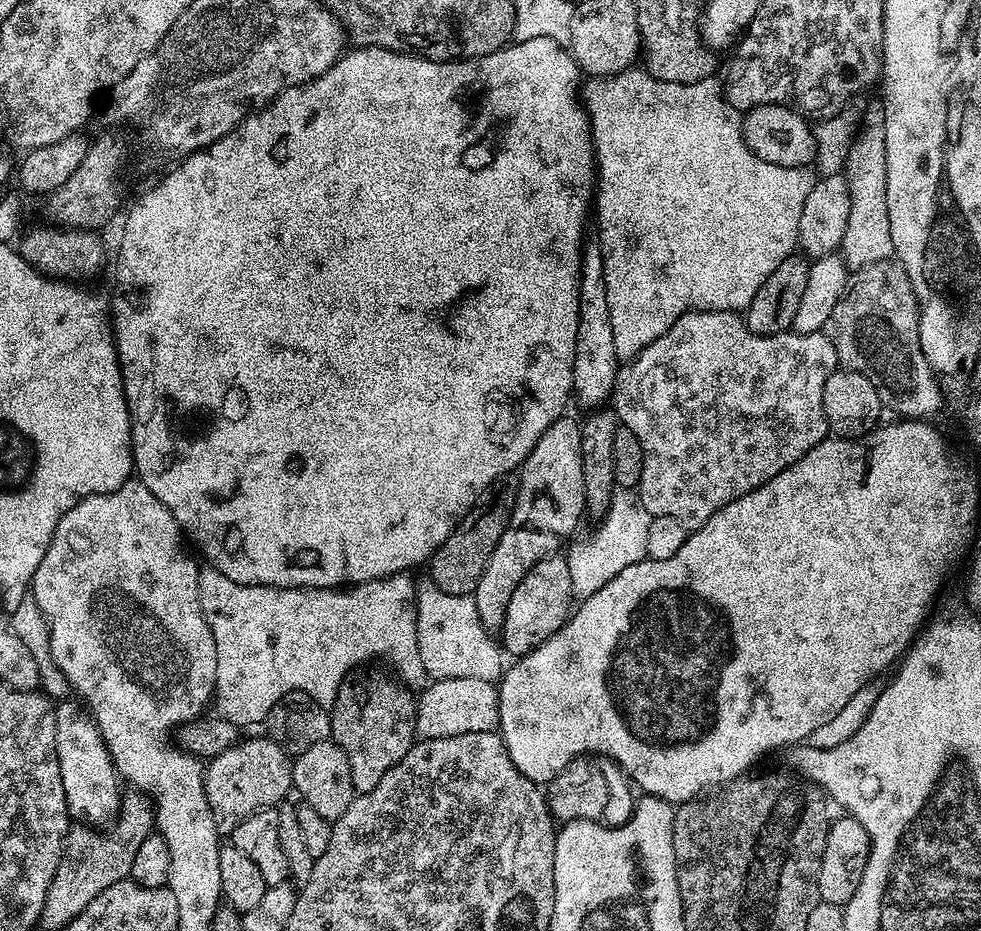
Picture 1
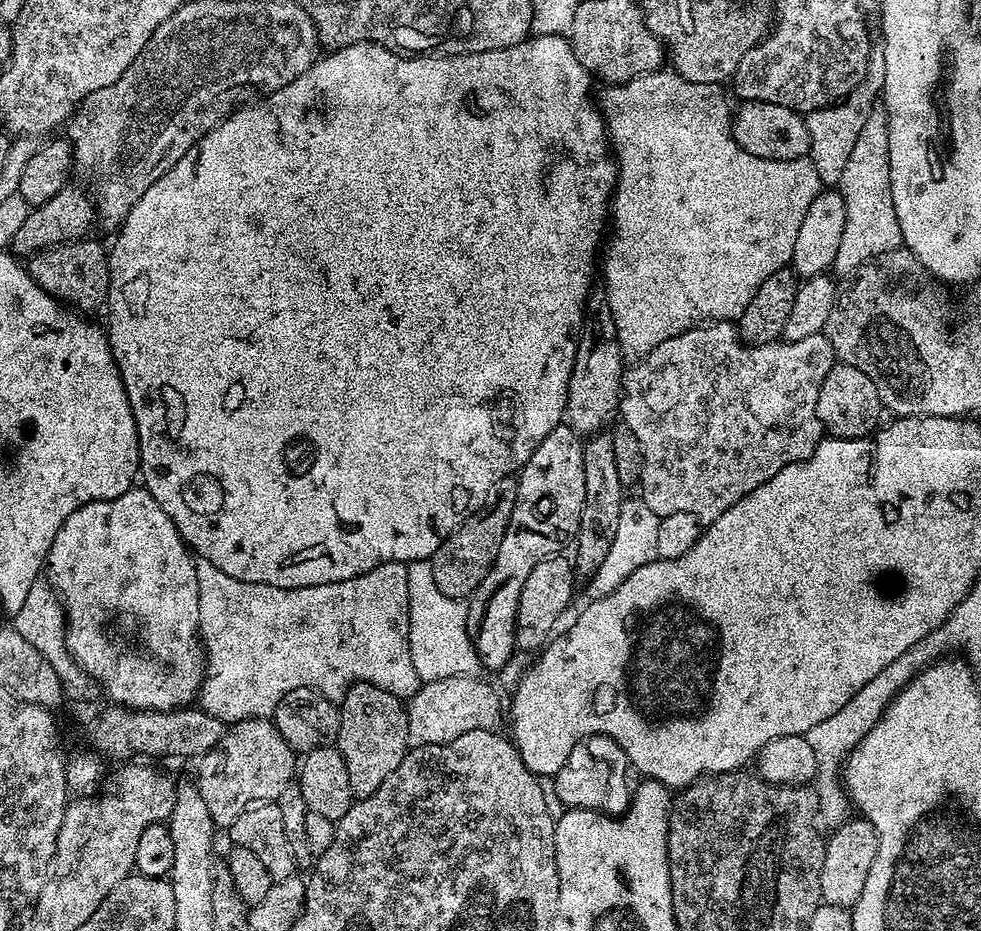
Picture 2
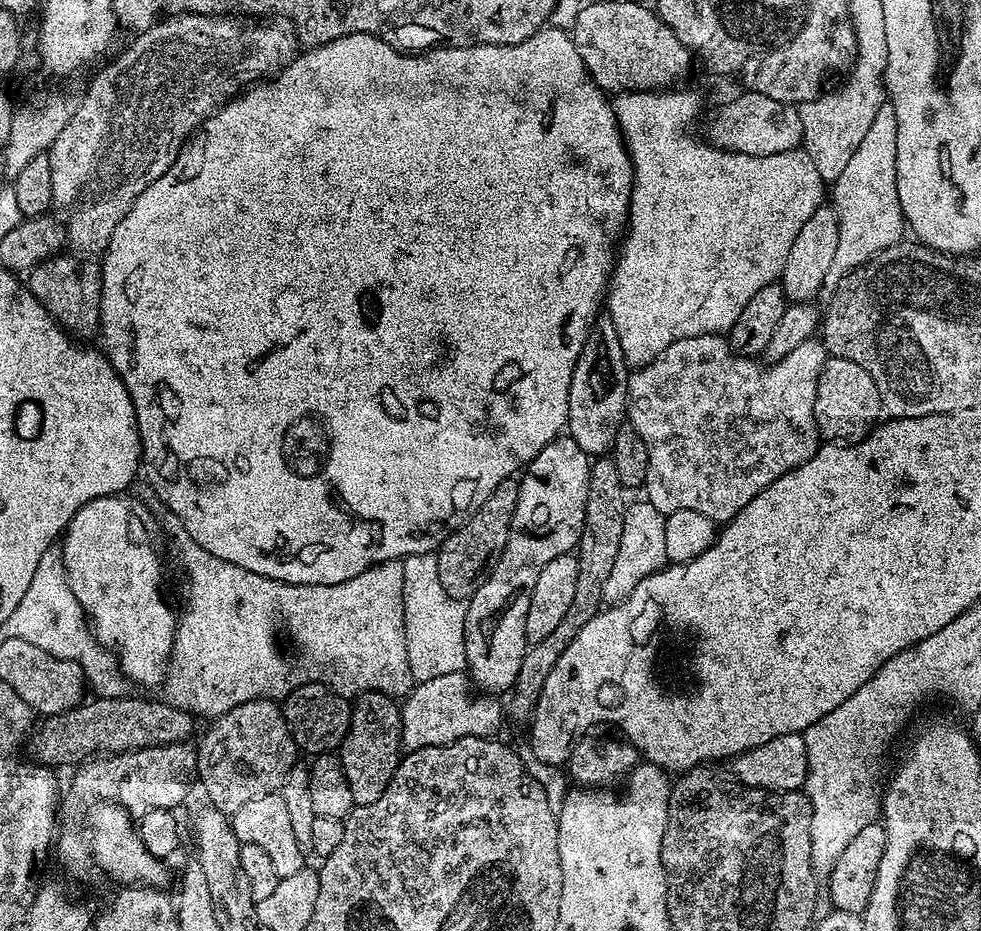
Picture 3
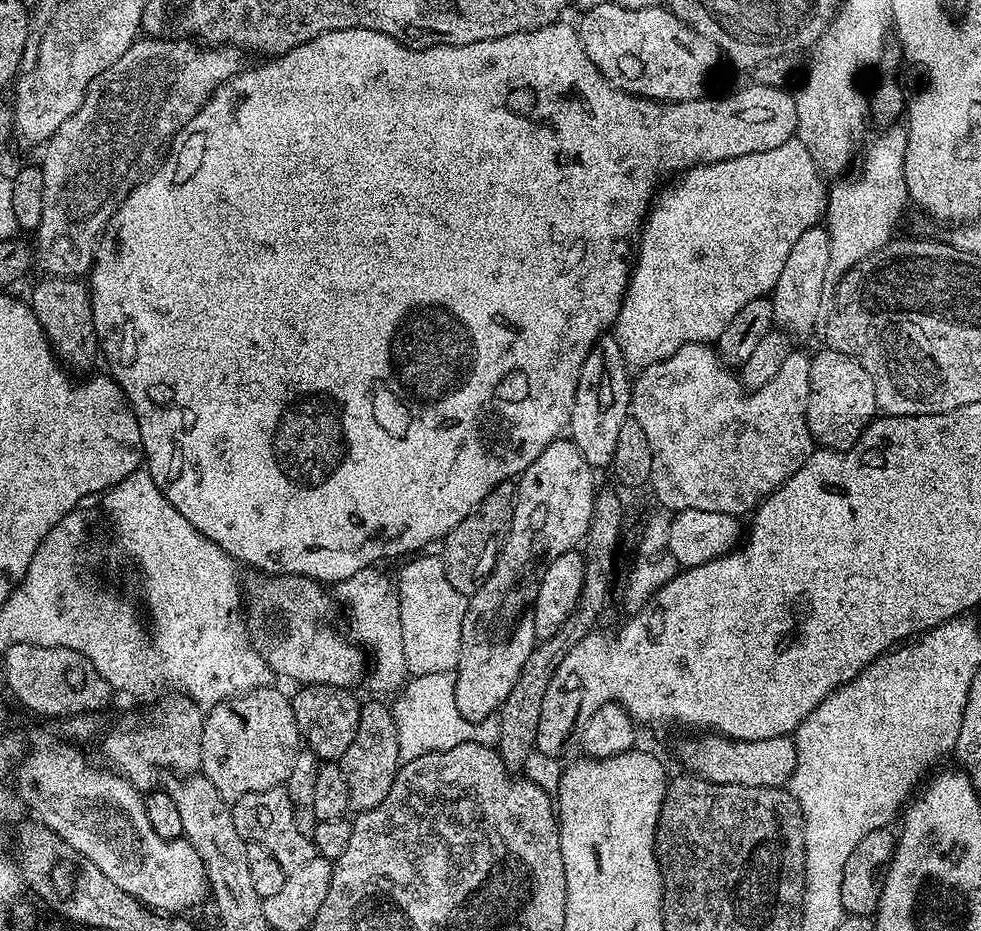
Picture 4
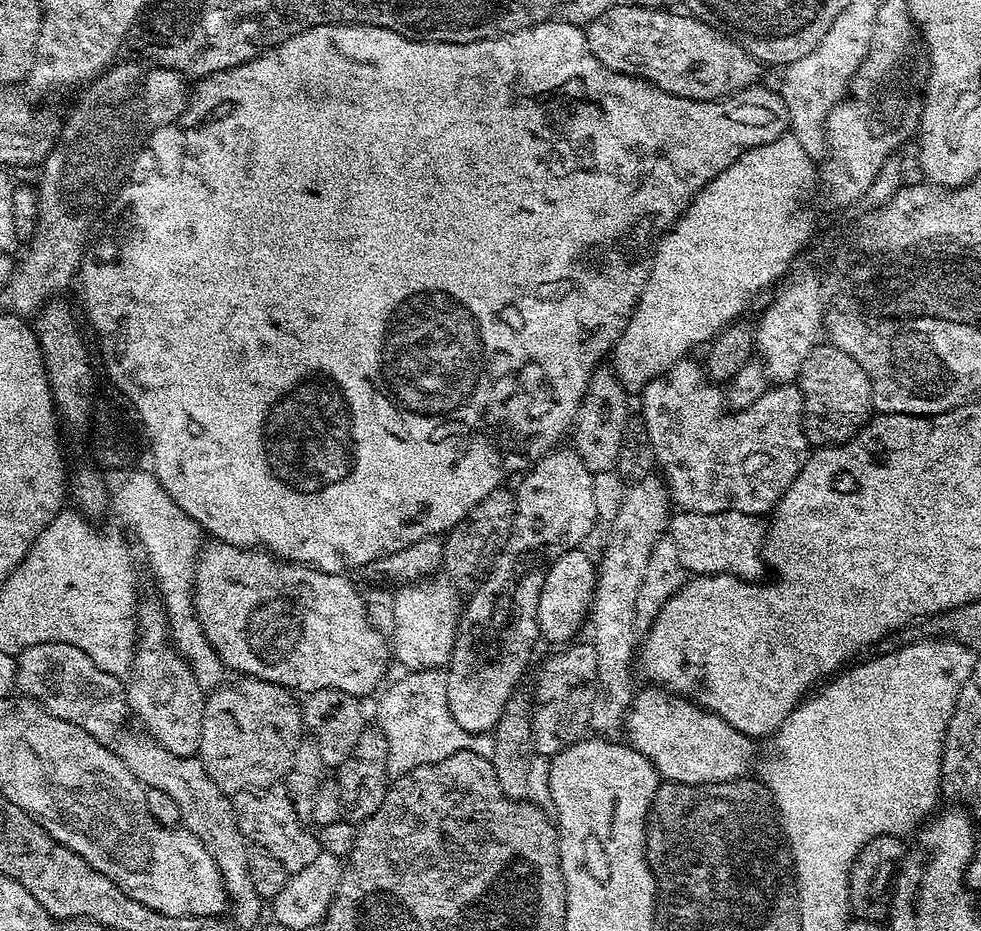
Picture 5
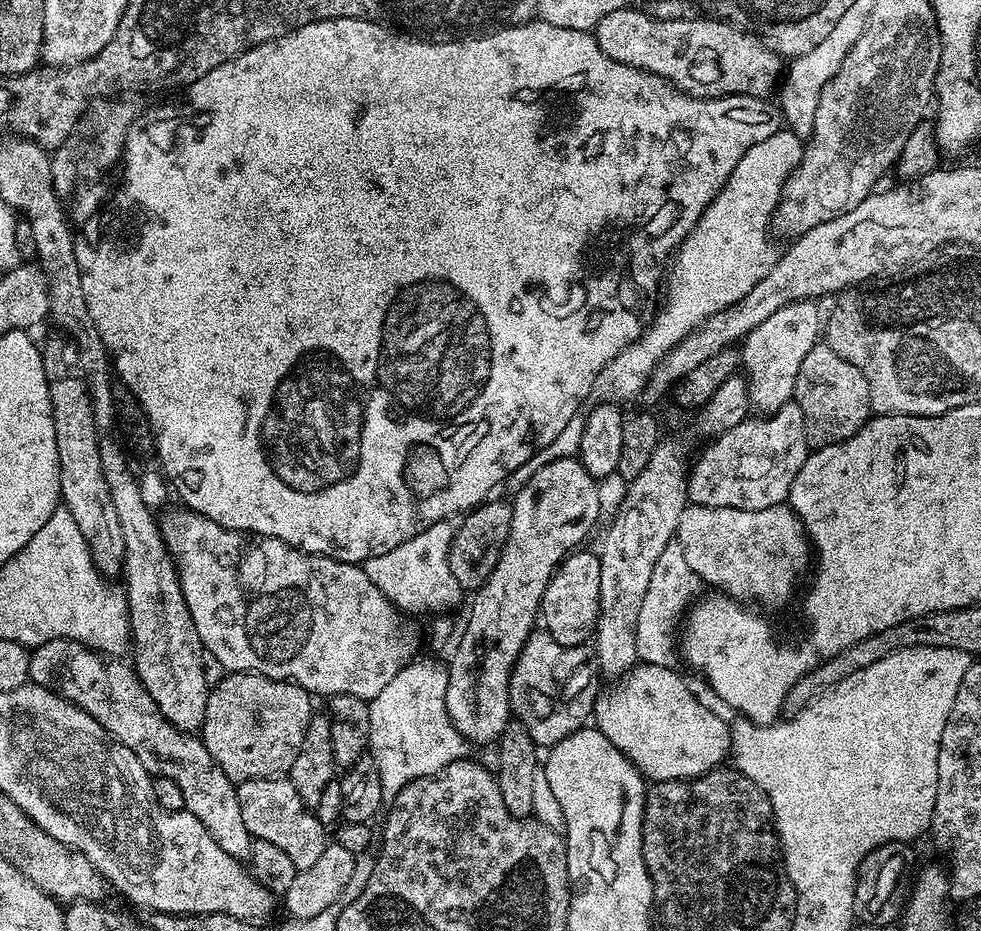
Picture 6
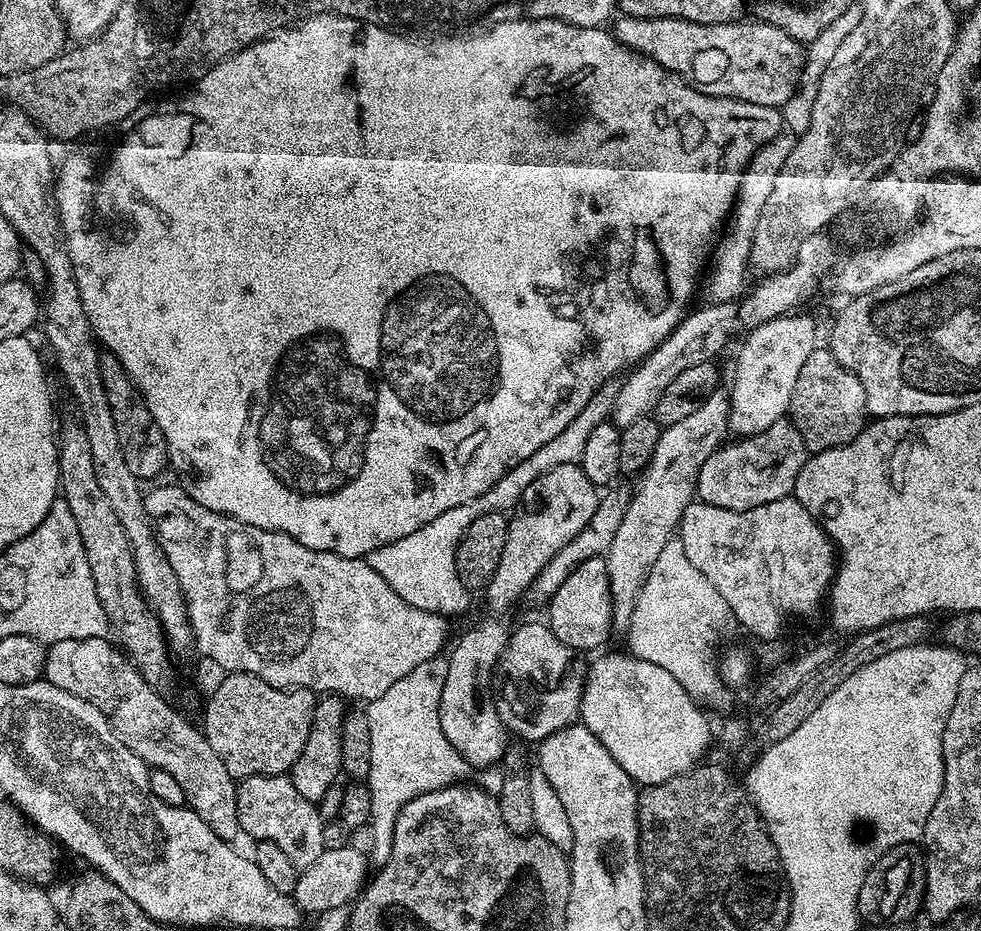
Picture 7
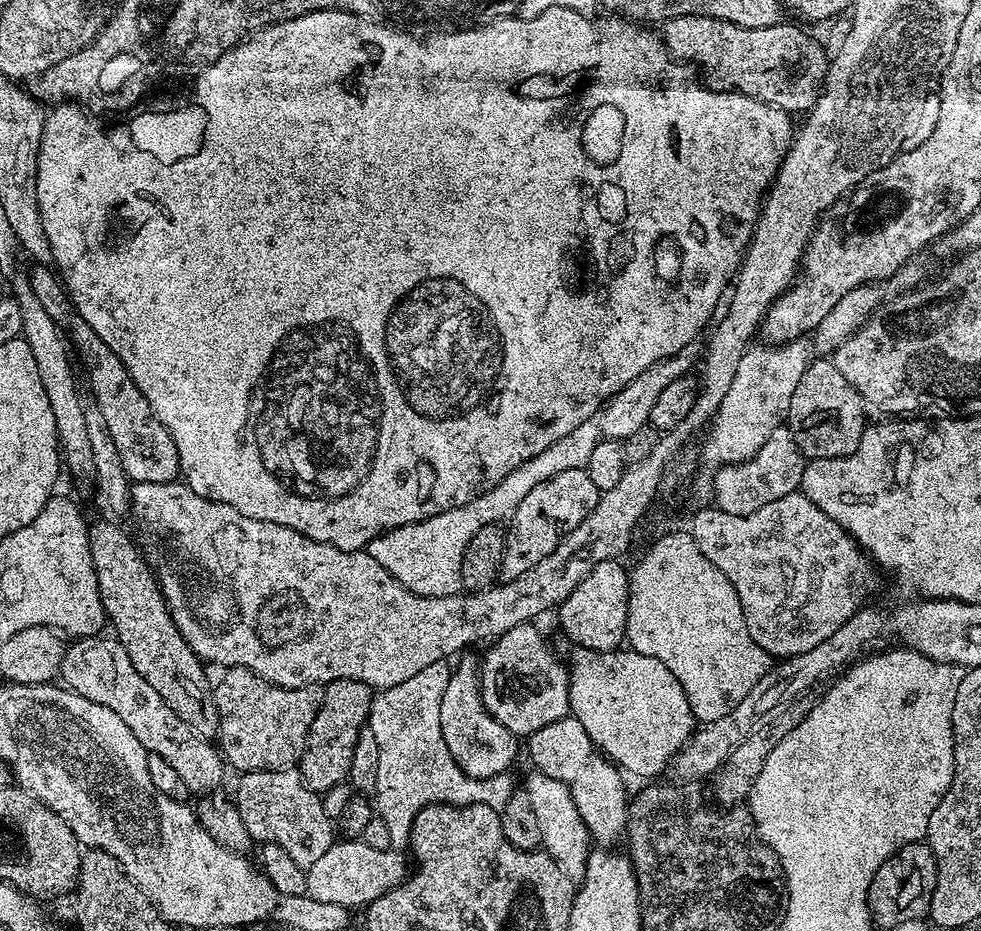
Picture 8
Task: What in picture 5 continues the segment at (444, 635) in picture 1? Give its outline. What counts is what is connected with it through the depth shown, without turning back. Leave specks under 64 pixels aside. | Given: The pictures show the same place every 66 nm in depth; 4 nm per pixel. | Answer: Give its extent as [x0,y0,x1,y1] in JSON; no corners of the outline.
[390,580,464,670]

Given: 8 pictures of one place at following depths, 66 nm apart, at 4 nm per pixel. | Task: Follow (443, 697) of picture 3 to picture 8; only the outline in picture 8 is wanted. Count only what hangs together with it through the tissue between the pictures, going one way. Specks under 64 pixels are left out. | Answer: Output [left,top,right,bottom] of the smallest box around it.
[367,660,476,823]

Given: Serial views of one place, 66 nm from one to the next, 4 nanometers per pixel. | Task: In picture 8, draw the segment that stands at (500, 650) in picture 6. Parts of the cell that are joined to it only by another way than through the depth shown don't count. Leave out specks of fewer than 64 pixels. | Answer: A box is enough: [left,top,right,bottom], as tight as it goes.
[442,468,600,780]

